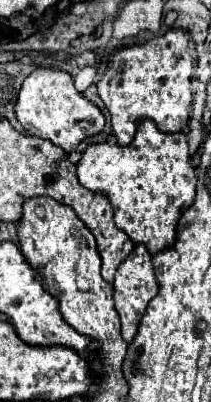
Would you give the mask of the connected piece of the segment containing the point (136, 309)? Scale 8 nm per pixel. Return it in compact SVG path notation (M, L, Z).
M136 244L134 250L128 254L128 258L120 264L120 268L116 272L116 278L114 278L114 290L116 290L116 294L114 294L116 312L118 312L120 324L122 324L120 332L122 332L122 338L126 342L130 342L136 336L138 322L140 322L148 302L158 292L158 284L156 284L156 278L154 278L154 268L152 268L152 256L142 244Z

